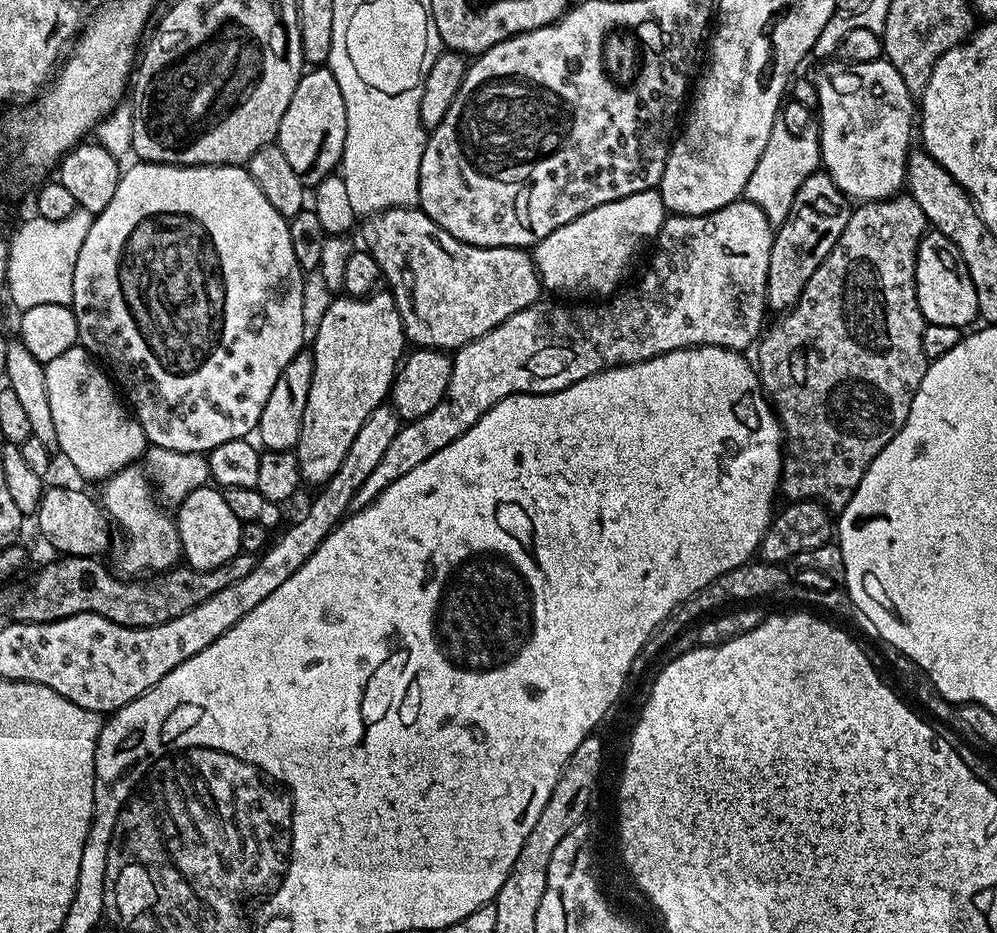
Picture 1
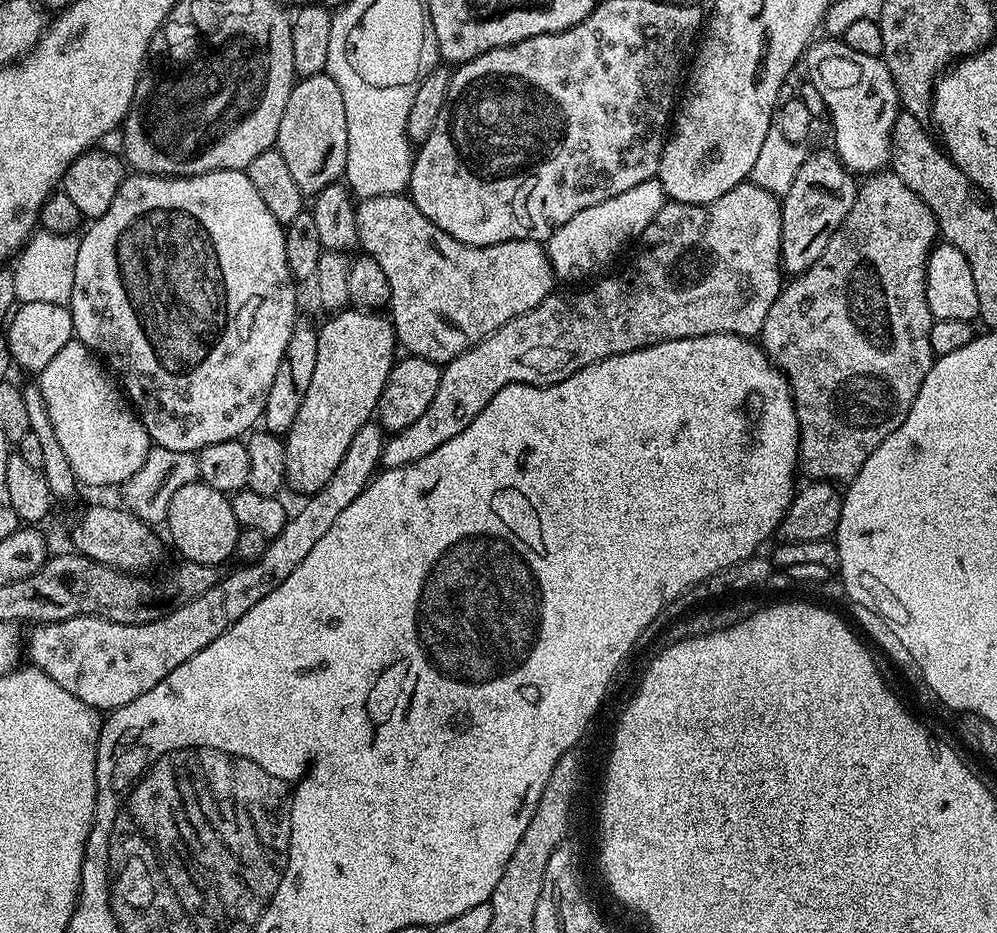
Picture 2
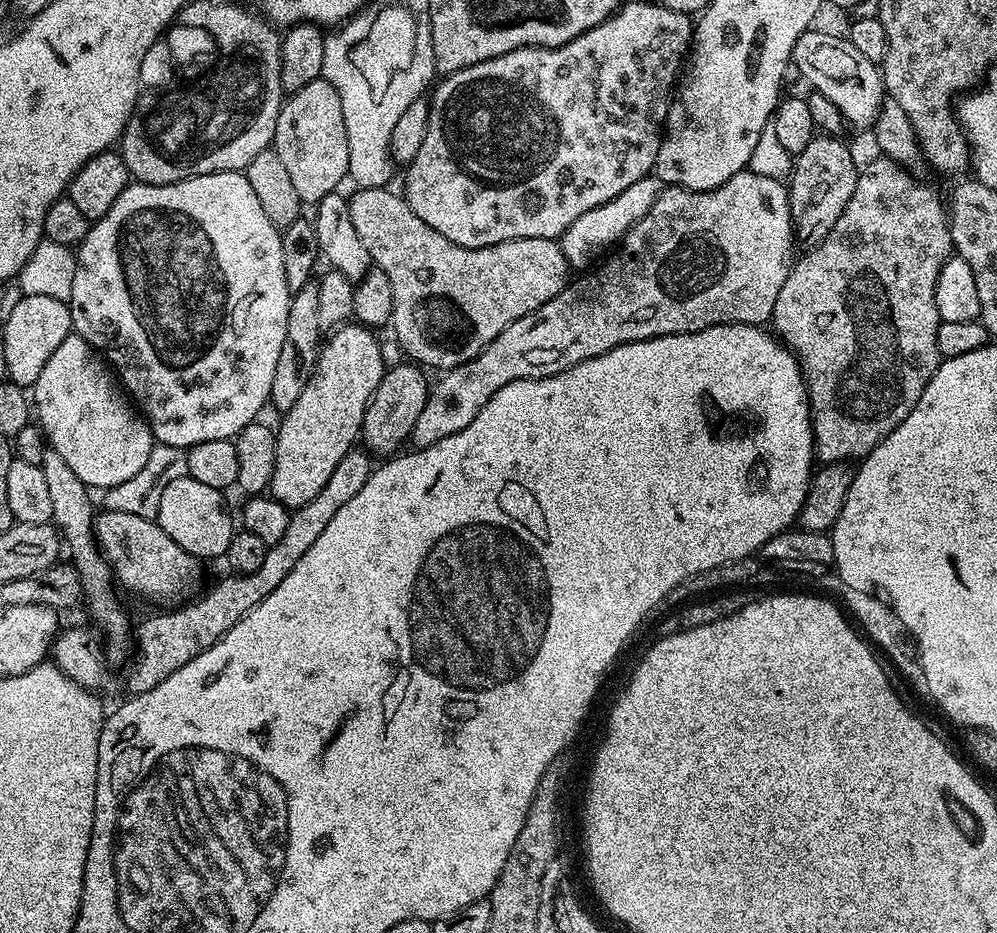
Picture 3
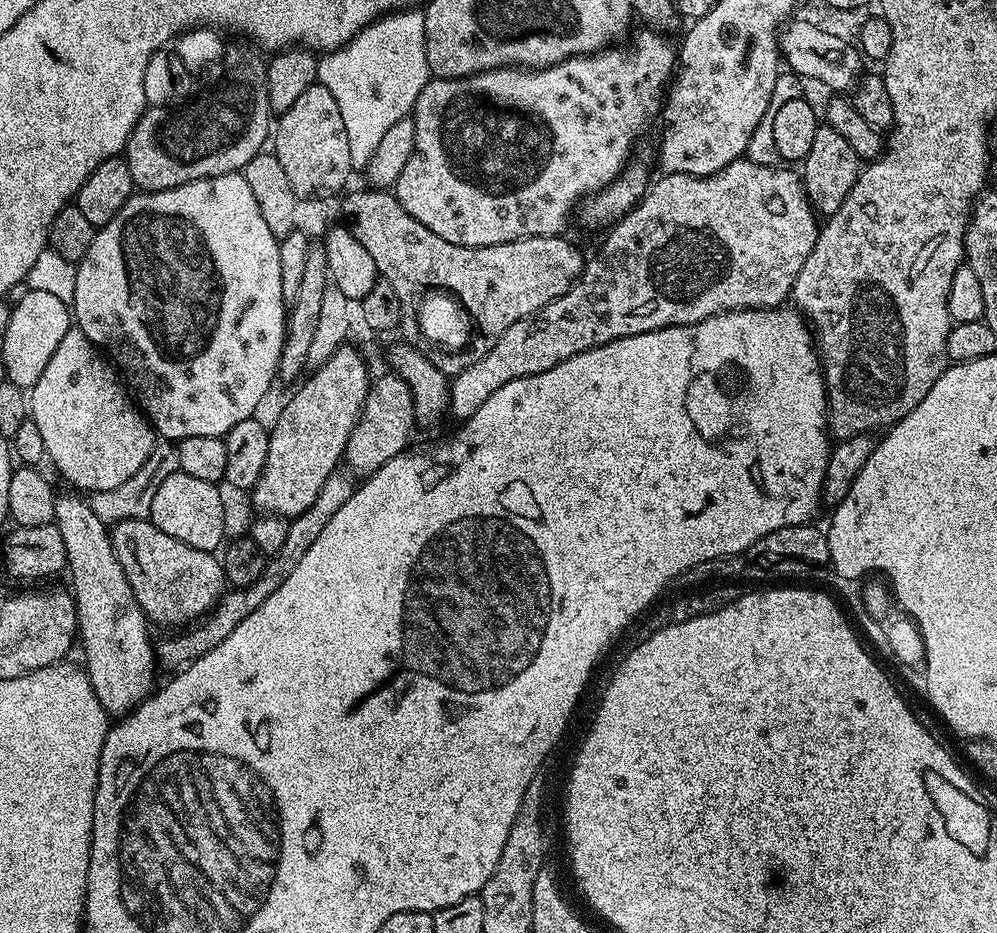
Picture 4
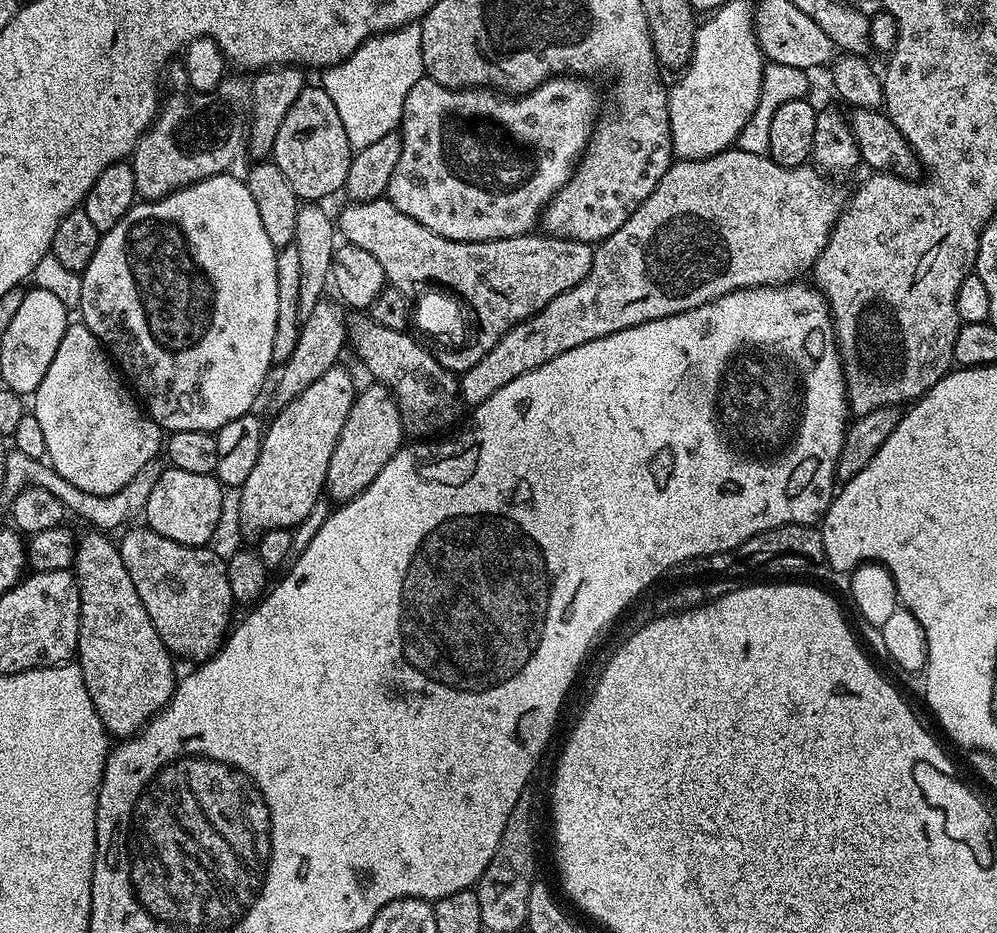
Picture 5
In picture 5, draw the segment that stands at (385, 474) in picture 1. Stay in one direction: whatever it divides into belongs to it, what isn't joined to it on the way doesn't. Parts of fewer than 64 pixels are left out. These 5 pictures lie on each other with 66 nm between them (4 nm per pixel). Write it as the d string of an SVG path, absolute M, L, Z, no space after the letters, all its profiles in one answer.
M735 146L705 160L676 160L666 170L666 174L662 174L662 182L658 182L658 186L654 186L654 194L650 194L650 198L646 198L646 202L642 202L642 206L638 206L638 210L634 210L634 214L630 214L630 218L626 218L624 225L618 230L614 230L614 234L610 234L610 238L601 240L599 244L595 245L590 274L586 274L586 278L582 278L582 282L578 282L578 286L558 294L558 298L551 300L542 311L534 313L529 320L514 325L477 364L470 366L470 370L462 373L459 377L461 401L469 406L486 402L486 398L490 398L490 394L502 390L502 386L506 386L506 382L514 382L514 378L558 358L558 354L562 354L566 350L574 350L574 346L582 346L586 342L606 338L618 330L626 330L630 326L642 326L642 322L654 322L658 318L670 318L674 314L694 310L698 306L714 302L726 294L737 292L740 288L767 288L799 281L803 277L800 276L803 272L811 273L815 269L816 260L822 254L822 250L832 233L832 227L836 224L836 219L842 211L842 196L840 200L839 194L827 182L829 183L815 167L783 168L773 162L769 155L746 154Z

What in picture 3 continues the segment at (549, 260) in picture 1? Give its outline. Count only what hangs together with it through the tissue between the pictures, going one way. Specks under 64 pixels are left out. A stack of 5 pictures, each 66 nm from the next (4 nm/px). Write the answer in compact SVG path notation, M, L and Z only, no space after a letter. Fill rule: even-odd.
M649 174L638 182L626 186L626 190L622 190L622 194L618 194L610 202L606 202L594 210L586 210L586 214L574 218L574 222L570 222L567 230L558 237L565 262L573 269L584 267L584 269L587 269L593 261L603 257L609 249L619 245L628 231L647 214L650 206L654 206L654 202L660 196L661 191L660 179L655 174ZM595 256L600 257L595 258Z

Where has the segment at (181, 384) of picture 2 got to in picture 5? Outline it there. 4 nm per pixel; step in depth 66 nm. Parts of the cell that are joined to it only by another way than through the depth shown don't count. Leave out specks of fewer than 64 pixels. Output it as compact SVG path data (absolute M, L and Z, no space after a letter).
M232 175L211 176L161 200L133 204L131 210L122 218L122 222L118 222L118 226L101 235L98 250L94 250L94 258L90 258L90 266L86 266L80 278L82 298L78 309L79 319L104 345L109 357L126 377L131 391L138 397L148 417L168 434L182 430L202 430L215 434L228 422L251 413L256 408L256 399L259 398L264 383L268 380L268 371L273 371L274 368L272 351L274 330L278 326L278 249L272 245L265 228L262 227L258 205L254 203L247 183L241 177L239 180Z

